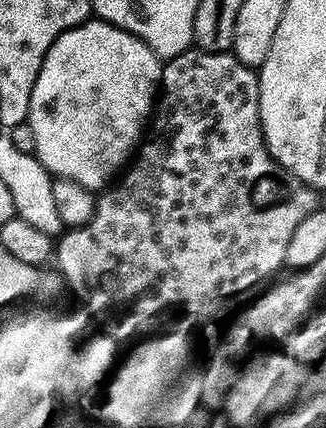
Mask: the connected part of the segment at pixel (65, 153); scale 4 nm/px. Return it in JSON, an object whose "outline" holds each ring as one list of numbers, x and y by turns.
{"outline":[[90,19,59,35,35,79,27,122,35,135,35,156,42,167,54,178,73,180,90,191,106,188,134,156,142,140,143,130,155,109,162,68,162,62,138,37,108,21]]}

